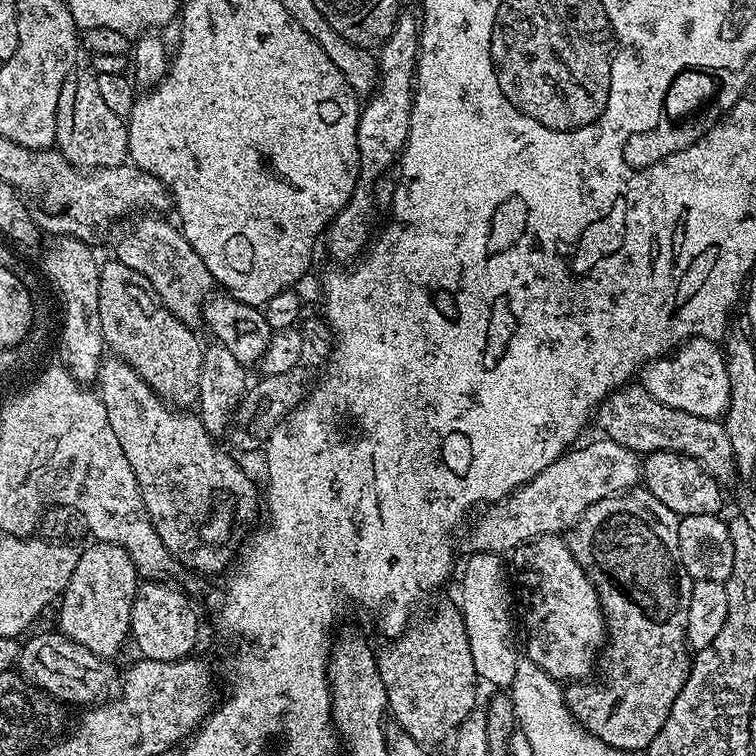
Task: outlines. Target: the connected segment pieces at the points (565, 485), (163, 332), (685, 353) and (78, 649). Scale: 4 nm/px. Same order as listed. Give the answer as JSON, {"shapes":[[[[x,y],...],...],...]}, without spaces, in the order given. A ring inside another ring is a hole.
{"shapes":[[[[599,439],[593,444],[573,447],[546,466],[542,474],[511,492],[507,500],[489,507],[485,511],[488,513],[476,524],[471,551],[511,554],[539,536],[567,533],[594,502],[635,489],[642,480],[641,457],[626,446],[618,446],[618,442]]],[[[115,258],[109,259],[109,264],[106,262],[100,264],[100,281],[98,282],[98,318],[102,322],[102,334],[104,335],[104,343],[107,351],[113,357],[124,360],[139,374],[146,386],[150,386],[150,390],[154,390],[154,394],[158,394],[158,398],[162,398],[173,408],[177,410],[191,409],[198,401],[198,374],[202,374],[202,354],[204,348],[200,340],[195,336],[193,329],[181,322],[178,318],[174,318],[174,314],[170,314],[170,310],[166,310],[166,306],[158,298],[158,294],[154,290],[154,286],[150,286],[150,282],[146,278],[142,278],[142,274],[138,274],[138,270],[130,270],[130,266],[126,266],[121,260]]],[[[695,336],[693,340],[685,340],[679,348],[671,354],[662,356],[658,360],[649,360],[642,369],[642,387],[658,402],[666,406],[674,406],[676,410],[686,410],[686,414],[698,414],[698,418],[720,420],[728,410],[730,402],[730,378],[728,377],[728,362],[721,345],[714,340],[707,340],[705,336]]],[[[59,630],[31,636],[20,644],[18,671],[37,688],[56,697],[65,705],[80,704],[79,706],[95,705],[113,691],[118,680],[118,668],[116,672],[115,666],[105,657],[86,650],[86,646],[78,646],[78,642],[74,642]]]]}

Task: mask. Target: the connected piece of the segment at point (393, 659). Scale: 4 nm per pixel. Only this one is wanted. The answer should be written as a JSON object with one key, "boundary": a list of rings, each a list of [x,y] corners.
{"boundary":[[[459,607],[440,608],[429,620],[411,628],[401,631],[393,644],[378,652],[380,674],[388,695],[387,711],[414,742],[435,750],[443,740],[451,741],[460,723],[477,711],[478,677]]]}

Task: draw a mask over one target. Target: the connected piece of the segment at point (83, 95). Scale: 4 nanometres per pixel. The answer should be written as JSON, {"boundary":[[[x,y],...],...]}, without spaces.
{"boundary":[[[80,67],[66,74],[58,94],[55,147],[75,168],[113,168],[129,159],[128,126],[125,117],[113,114],[98,95],[96,72]]]}

